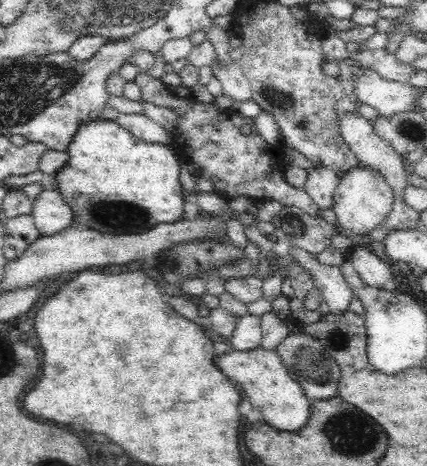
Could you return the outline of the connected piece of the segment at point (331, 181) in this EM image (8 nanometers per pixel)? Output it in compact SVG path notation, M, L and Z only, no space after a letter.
M328 167L312 168L312 170L308 170L303 189L319 208L331 208L332 196L338 186L338 178Z

